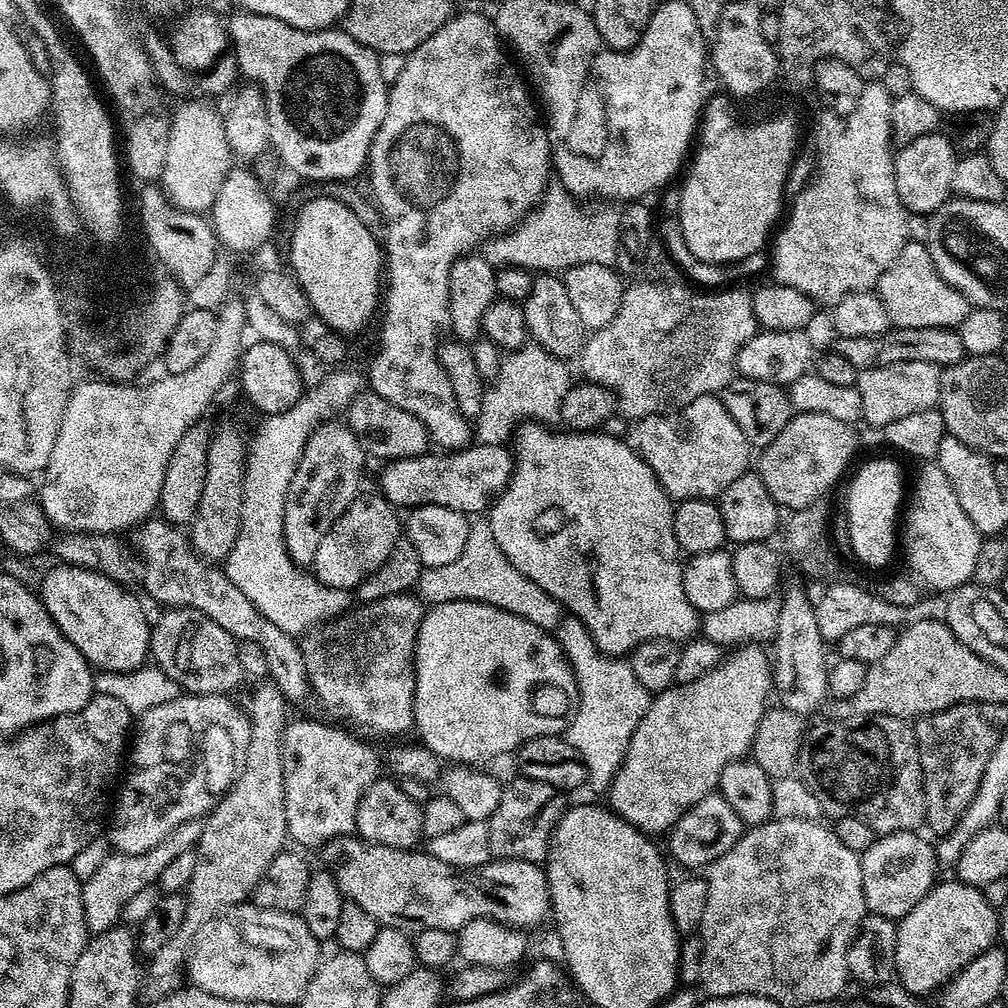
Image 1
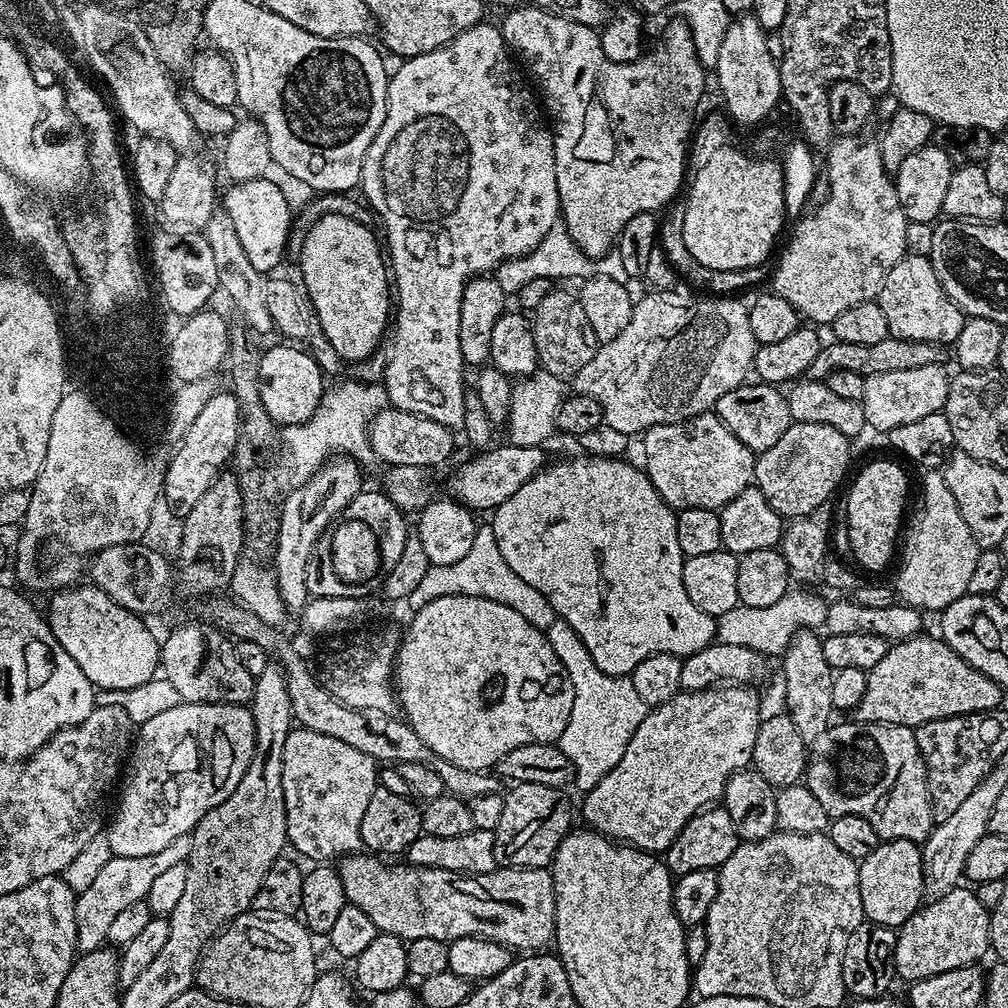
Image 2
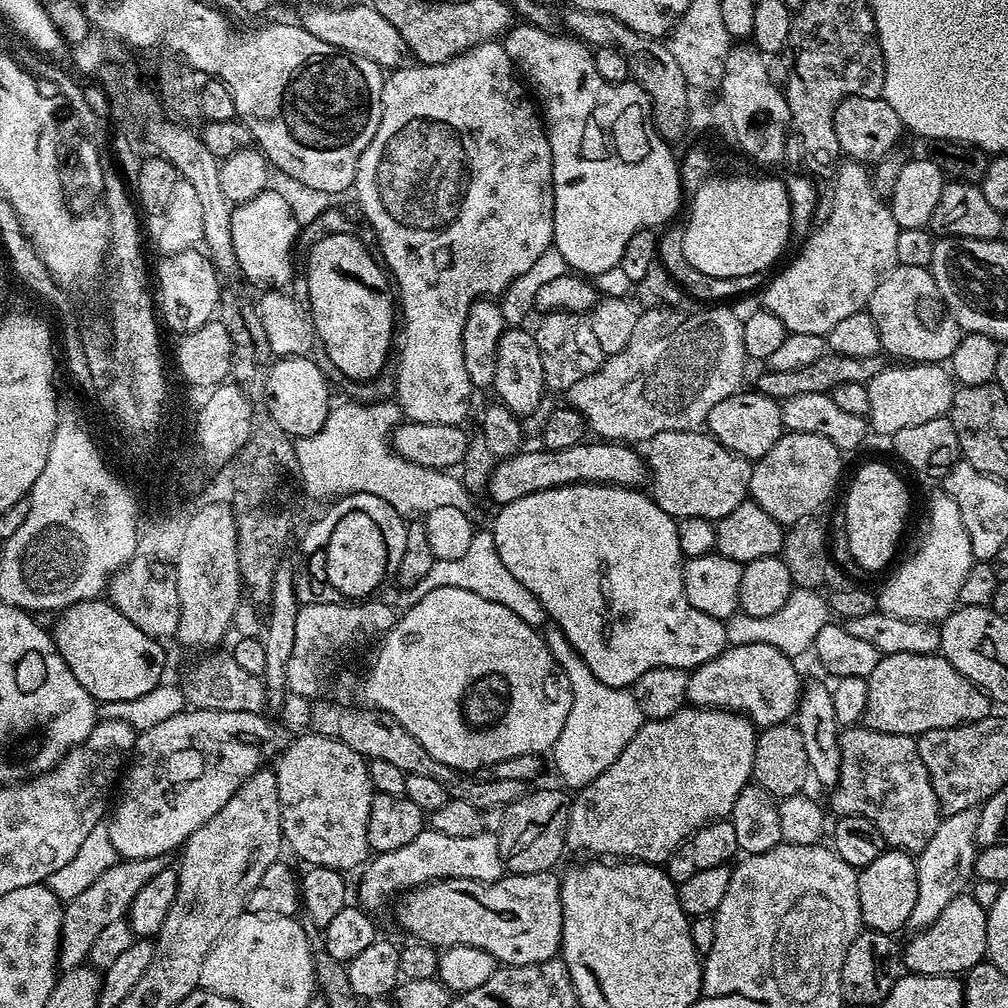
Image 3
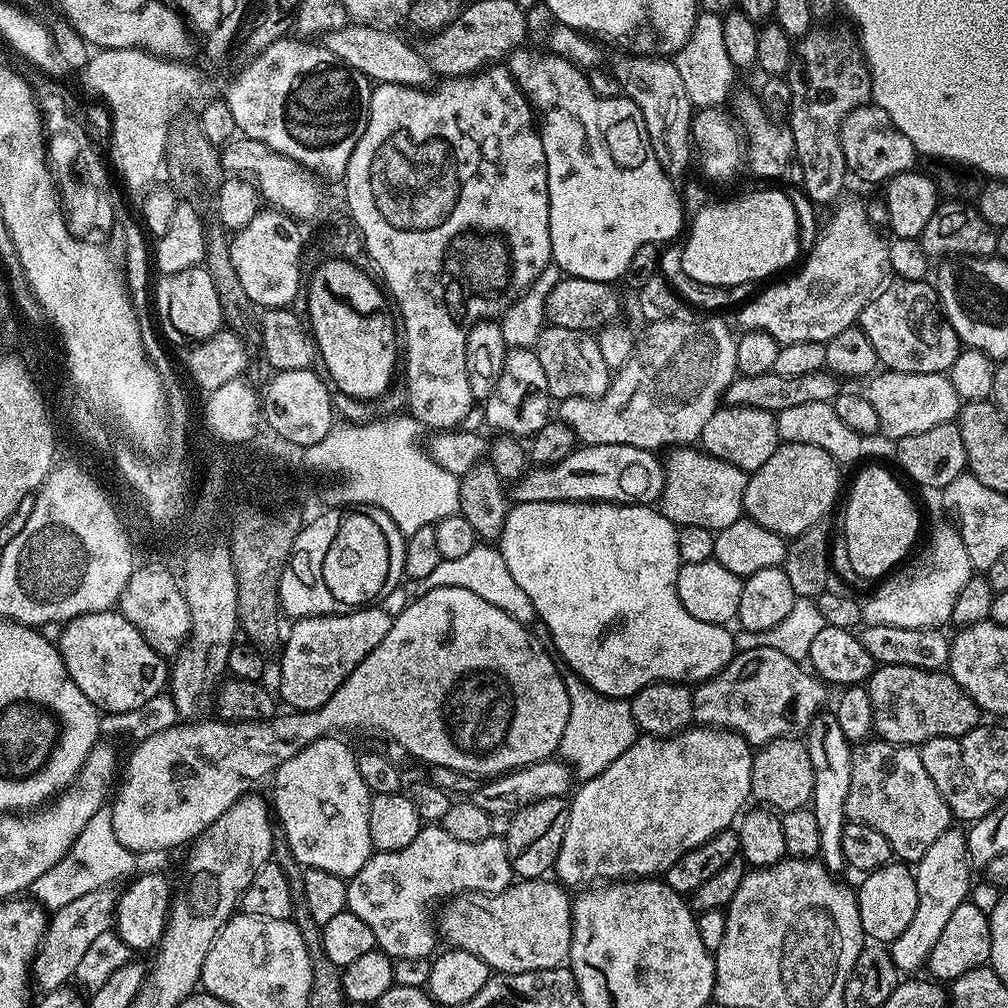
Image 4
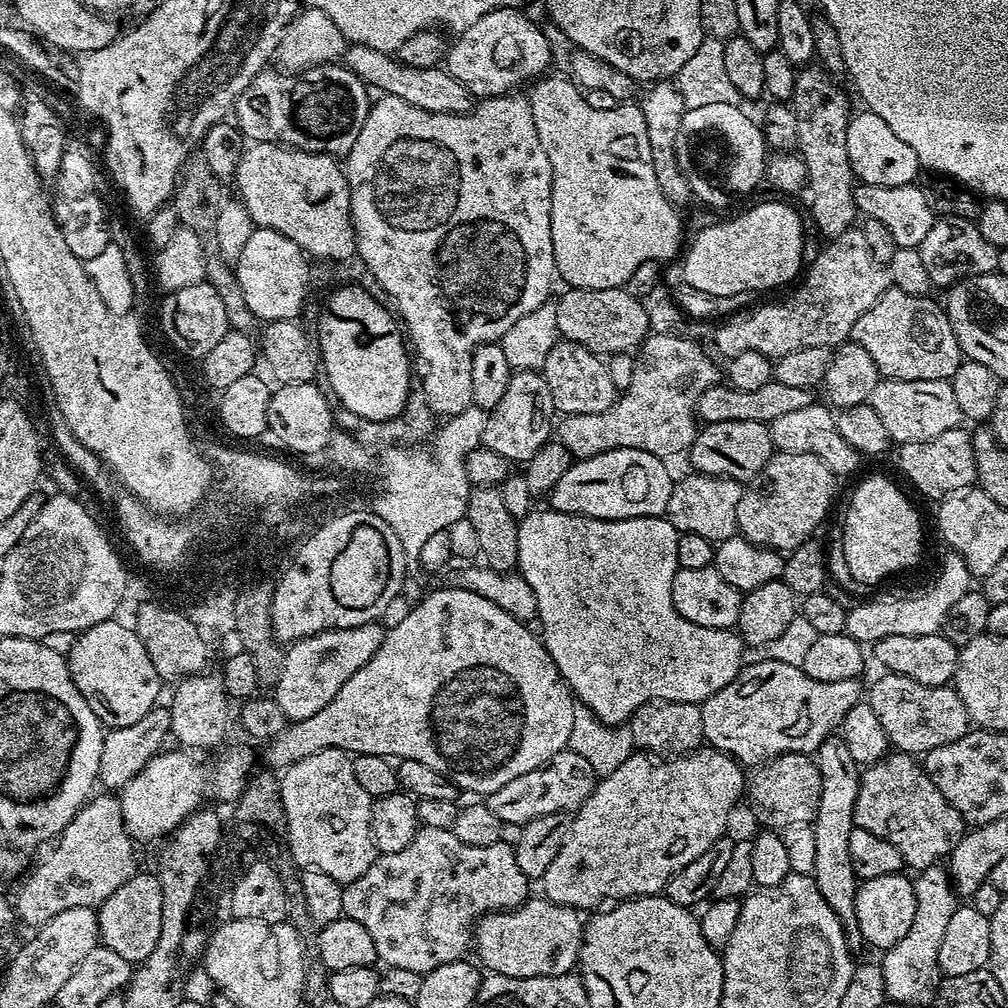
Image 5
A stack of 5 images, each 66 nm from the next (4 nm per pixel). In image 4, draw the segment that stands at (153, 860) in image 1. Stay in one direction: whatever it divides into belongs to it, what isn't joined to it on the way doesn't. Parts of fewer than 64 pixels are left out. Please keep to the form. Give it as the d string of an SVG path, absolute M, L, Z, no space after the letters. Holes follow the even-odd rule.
M104 887L83 894L82 898L77 898L51 913L48 929L44 931L40 949L36 951L30 969L31 979L35 987L36 984L40 987L41 993L63 988L75 977L78 962L82 962L86 949L94 942L94 938L113 927L117 899L117 893L111 887Z

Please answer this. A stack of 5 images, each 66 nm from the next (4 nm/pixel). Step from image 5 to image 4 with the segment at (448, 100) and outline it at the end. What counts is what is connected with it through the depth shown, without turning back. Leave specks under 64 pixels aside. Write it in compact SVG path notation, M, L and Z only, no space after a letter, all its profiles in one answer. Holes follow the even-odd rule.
M341 26L325 33L322 44L344 64L358 69L368 79L375 83L410 85L412 87L427 87L434 73L423 53L414 50L400 37L382 30L380 26Z

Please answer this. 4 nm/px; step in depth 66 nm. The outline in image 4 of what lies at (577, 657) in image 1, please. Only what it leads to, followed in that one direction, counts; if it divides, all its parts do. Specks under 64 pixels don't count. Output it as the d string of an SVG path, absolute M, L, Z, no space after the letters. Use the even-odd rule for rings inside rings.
M575 674L569 675L564 685L570 698L570 718L566 718L566 730L562 730L558 752L573 773L586 781L594 775L594 770L608 768L614 758L621 756L635 742L638 729L628 700L598 694Z

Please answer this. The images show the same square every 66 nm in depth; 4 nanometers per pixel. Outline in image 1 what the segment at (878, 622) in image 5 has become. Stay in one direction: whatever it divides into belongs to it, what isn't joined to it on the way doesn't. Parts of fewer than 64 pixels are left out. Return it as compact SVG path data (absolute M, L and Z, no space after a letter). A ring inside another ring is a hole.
M928 462L921 468L924 469L917 474L916 485L911 485L910 503L902 516L902 552L904 548L907 571L925 589L948 594L972 580L974 558L978 558L982 537L974 522L966 518L966 510L958 506L958 494L954 494L954 486L942 474L940 465Z

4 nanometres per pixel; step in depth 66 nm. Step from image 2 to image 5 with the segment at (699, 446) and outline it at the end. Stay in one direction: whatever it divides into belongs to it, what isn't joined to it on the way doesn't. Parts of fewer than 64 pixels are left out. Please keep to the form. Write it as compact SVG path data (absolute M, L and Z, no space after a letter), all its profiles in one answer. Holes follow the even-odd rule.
M693 471L692 476L684 476L672 485L666 518L677 532L698 534L701 538L719 542L737 535L736 519L738 502L742 498L745 485L738 480L727 480L721 476L703 476Z

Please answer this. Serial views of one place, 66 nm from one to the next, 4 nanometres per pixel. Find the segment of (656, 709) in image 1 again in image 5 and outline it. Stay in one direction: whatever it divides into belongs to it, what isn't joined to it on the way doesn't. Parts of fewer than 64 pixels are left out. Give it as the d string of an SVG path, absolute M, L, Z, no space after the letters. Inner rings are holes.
M701 746L694 752L685 752L682 756L673 756L671 758L661 758L643 750L633 751L632 755L626 758L626 762L622 762L622 766L618 766L618 770L597 779L596 788L590 794L590 798L586 798L586 802L582 802L582 806L576 809L568 825L568 837L564 839L562 850L558 850L558 858L554 858L554 862L550 862L546 874L542 877L542 884L544 884L543 895L547 899L553 900L555 904L564 904L568 908L596 910L603 905L600 904L603 900L619 902L631 900L638 896L654 896L663 893L665 886L670 882L670 878L674 874L678 874L678 870L682 870L690 862L694 862L694 858L698 858L698 854L706 854L706 850L710 850L710 846L714 846L714 842L727 833L724 831L728 828L728 819L732 816L732 807L739 800L742 800L745 792L745 769L732 756L727 756L727 754L718 751L714 747Z

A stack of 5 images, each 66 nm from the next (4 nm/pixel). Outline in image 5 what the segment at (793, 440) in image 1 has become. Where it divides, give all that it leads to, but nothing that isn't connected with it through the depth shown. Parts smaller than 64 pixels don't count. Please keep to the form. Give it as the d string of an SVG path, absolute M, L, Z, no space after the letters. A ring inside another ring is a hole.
M773 451L772 456L762 466L762 470L753 480L747 481L742 498L738 502L736 527L739 535L760 548L770 548L774 552L787 554L793 552L802 542L813 539L816 527L828 516L832 508L832 499L836 496L838 477L814 454L790 454Z

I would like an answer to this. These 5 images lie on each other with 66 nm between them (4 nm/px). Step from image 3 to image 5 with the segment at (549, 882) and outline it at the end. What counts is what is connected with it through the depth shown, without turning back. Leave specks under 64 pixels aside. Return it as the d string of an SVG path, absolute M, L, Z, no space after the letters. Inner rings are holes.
M529 898L516 908L501 910L498 912L486 912L479 917L478 923L474 928L474 952L480 955L479 963L483 965L489 973L497 976L505 976L506 978L538 978L539 976L567 976L580 963L580 948L584 945L584 925L585 921L582 919L581 913L575 908L568 908L564 904L555 904L553 900L547 898Z

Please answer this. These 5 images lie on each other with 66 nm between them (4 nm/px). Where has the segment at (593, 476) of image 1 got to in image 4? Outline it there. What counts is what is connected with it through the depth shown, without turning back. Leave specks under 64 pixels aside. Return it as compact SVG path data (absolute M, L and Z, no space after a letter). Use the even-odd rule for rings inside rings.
M526 502L525 504L513 503L508 510L508 516L505 518L505 526L498 539L498 549L505 560L505 566L509 570L511 577L518 582L519 586L522 586L526 592L527 597L530 598L530 602L534 604L534 610L536 611L539 623L544 623L548 627L548 632L552 635L551 647L554 649L555 655L568 663L571 673L579 676L580 679L585 680L594 691L603 696L613 696L616 700L628 700L636 695L638 690L642 690L646 686L651 684L658 684L661 682L675 682L678 684L687 684L689 686L695 686L700 684L704 680L710 679L711 676L717 676L728 663L732 661L733 656L736 655L738 649L736 646L736 637L731 627L723 624L715 624L714 622L702 622L698 618L694 618L694 614L690 614L686 610L686 606L682 606L682 602L678 598L678 570L682 563L680 555L678 554L678 528L668 521L660 512L659 507L649 506L647 504L583 504L582 502Z

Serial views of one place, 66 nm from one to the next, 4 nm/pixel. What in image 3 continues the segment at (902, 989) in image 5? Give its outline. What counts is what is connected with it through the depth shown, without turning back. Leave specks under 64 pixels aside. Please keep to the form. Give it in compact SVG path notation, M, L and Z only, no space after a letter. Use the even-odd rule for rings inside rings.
M974 808L962 810L953 816L945 815L938 830L934 830L934 838L930 838L930 842L926 842L924 849L915 857L918 898L914 902L914 910L910 910L907 922L909 929L929 928L934 918L938 918L938 914L942 914L942 910L950 906L953 898L969 887L976 867L976 831L979 818L979 811Z

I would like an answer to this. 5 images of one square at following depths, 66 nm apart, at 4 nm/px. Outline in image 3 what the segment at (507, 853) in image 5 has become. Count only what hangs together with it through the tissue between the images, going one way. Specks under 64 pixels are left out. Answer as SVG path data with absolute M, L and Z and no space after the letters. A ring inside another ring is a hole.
M425 830L418 834L418 838L414 838L414 842L406 842L406 846L399 850L373 855L363 872L358 904L369 914L376 914L379 908L386 907L388 896L395 892L404 894L422 884L430 884L433 880L466 878L492 884L506 875L504 859L500 853L500 837L488 831L479 832L470 838L449 838L446 834Z

